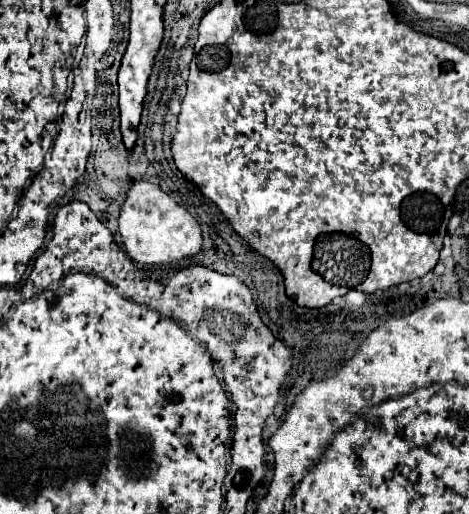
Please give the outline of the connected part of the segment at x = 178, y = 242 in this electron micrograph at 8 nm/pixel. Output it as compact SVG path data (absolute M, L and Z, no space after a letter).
M135 181L119 217L119 233L127 255L141 265L167 265L195 257L203 249L199 223L167 193L149 181Z

